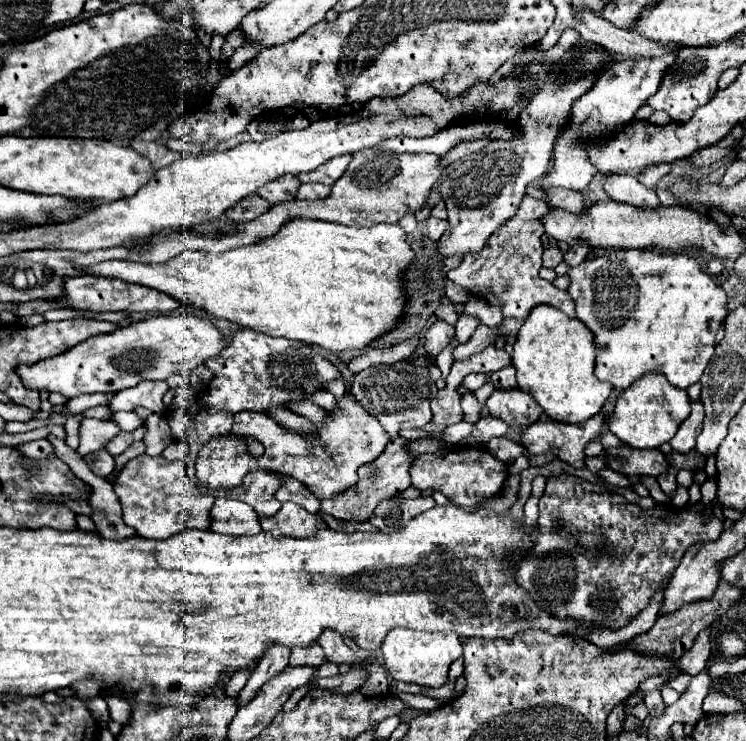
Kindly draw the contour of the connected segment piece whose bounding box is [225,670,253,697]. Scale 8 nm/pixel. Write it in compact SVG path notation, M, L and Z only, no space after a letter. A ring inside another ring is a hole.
M240 670L236 672L230 679L225 692L228 696L238 697L240 690L246 685L253 671Z

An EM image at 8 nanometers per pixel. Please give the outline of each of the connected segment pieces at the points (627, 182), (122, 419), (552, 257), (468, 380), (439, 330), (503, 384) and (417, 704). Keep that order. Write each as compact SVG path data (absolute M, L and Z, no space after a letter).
M609 174L603 178L603 190L607 196L615 202L639 206L639 208L655 208L659 204L659 198L653 190L639 184L633 176L627 174Z
M117 412L113 416L113 420L117 420L121 430L133 430L133 428L141 426L141 418L135 412Z
M547 246L543 252L543 266L545 268L555 268L563 260L563 252L557 246Z
M469 374L469 376L465 376L465 380L463 380L463 386L465 386L469 392L479 390L483 384L485 384L485 374Z
M435 320L429 328L425 328L425 350L433 356L437 356L453 340L455 340L455 326L445 324L445 320Z
M513 366L501 368L501 370L493 372L491 380L493 380L495 388L513 388L517 384L517 380L515 380L515 368Z
M391 690L391 694L401 696L401 702L405 702L411 708L419 708L419 710L433 710L433 708L437 708L441 704L439 700L423 696L423 694L407 694L407 692L393 692L393 690Z

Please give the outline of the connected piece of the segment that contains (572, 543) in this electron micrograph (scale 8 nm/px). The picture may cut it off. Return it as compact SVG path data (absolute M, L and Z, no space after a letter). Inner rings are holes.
M559 474L549 476L545 492L539 500L539 528L535 546L517 566L517 584L529 592L529 598L559 620L575 620L583 626L599 626L605 630L621 630L627 626L651 600L651 596L669 580L681 562L681 556L689 546L697 542L715 542L723 532L723 522L715 516L709 520L699 516L695 508L659 506L643 510L637 504L627 502L615 492L597 492L597 488L585 478ZM577 532L599 532L599 546L583 548Z

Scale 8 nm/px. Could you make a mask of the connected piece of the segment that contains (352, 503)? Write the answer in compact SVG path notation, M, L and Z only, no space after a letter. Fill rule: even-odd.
M391 438L387 448L383 450L383 454L377 460L359 468L359 482L353 488L337 494L331 500L321 500L321 512L327 512L345 522L367 522L371 512L375 510L375 506L381 500L387 500L391 496L395 496L397 492L403 492L405 488L409 488L411 486L409 466L411 466L413 458L403 450L405 442L407 442L405 438Z

